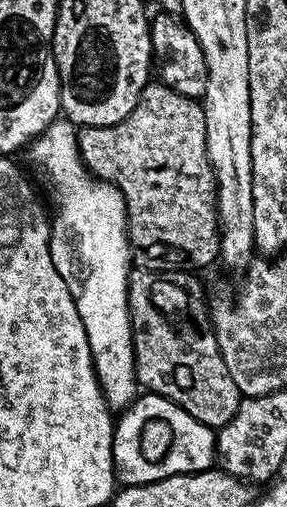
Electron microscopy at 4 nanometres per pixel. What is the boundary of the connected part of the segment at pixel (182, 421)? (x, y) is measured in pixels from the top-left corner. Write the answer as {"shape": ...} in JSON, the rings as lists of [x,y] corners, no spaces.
{"shape":[[[140,395],[122,409],[120,416],[115,420],[113,434],[113,462],[120,485],[152,484],[177,474],[205,472],[216,463],[216,429],[197,422],[193,414],[169,398]]]}

